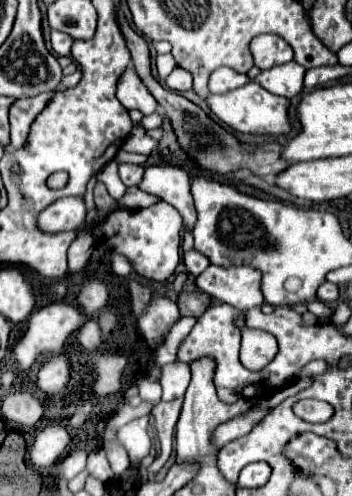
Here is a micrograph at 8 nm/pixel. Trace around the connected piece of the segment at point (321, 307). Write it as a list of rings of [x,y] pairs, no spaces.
[[[311,300],[309,304],[307,304],[307,310],[311,312],[311,314],[315,314],[315,316],[331,316],[331,308],[325,304],[325,302],[321,302],[321,300]]]

